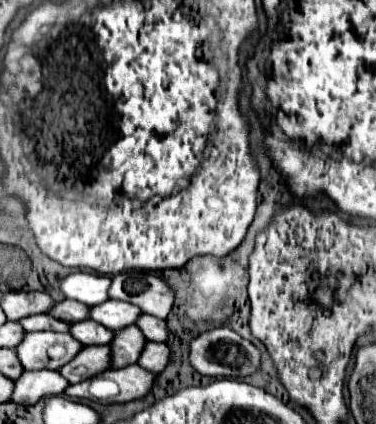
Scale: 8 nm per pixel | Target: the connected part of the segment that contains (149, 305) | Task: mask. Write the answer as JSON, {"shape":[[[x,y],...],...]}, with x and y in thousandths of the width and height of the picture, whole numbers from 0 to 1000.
{"shape":[[[386,639],[316,644],[290,677],[290,705],[316,705],[370,724],[380,738],[439,752],[460,719],[460,686],[428,653]]]}

